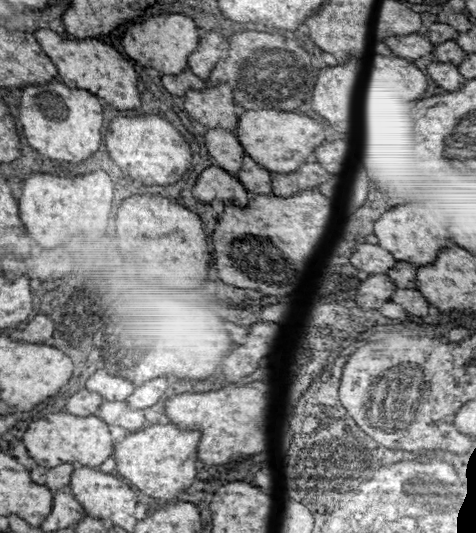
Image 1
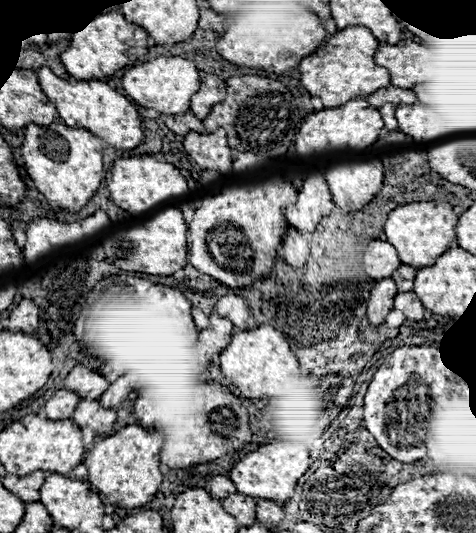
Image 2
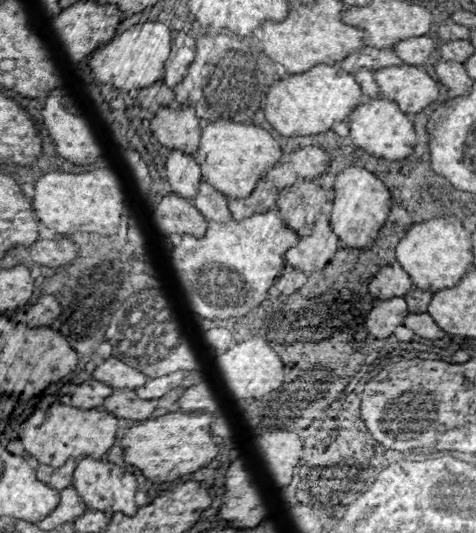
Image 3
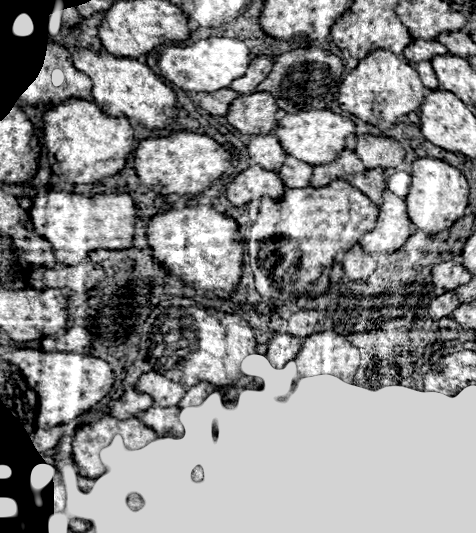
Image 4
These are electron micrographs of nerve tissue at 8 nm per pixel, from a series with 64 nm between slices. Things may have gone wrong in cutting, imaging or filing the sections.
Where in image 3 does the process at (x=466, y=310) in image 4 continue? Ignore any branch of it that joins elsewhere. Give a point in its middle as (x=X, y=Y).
(x=422, y=322)

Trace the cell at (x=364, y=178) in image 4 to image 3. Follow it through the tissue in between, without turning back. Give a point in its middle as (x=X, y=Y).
(x=299, y=205)

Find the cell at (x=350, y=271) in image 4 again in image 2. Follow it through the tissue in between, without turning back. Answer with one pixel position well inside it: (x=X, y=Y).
(x=296, y=248)

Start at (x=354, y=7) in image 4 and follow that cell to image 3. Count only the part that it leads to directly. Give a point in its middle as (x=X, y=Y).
(x=309, y=38)

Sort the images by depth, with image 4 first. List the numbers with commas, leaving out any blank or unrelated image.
4, 1, 2, 3

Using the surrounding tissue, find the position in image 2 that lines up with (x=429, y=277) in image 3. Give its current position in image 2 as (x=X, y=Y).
(x=415, y=257)

